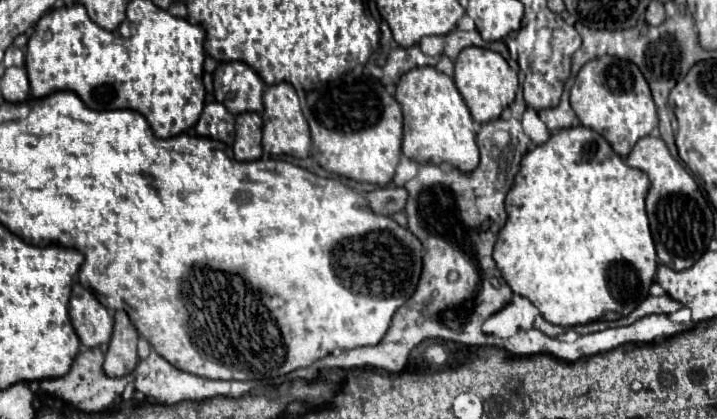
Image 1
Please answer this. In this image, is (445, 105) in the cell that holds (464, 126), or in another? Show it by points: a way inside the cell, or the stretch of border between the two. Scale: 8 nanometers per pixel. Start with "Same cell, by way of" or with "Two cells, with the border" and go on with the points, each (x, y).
Same cell, by way of (464, 113)

